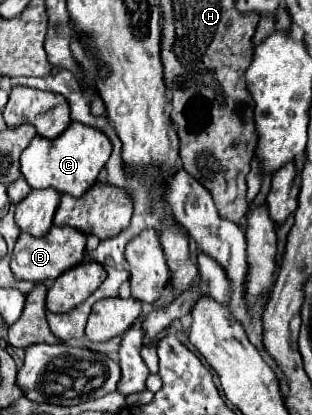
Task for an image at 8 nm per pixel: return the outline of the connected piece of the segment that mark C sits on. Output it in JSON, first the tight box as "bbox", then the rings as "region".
{"bbox":[21,121,111,197],"region":[[[73,121],[55,139],[45,139],[37,135],[31,141],[31,145],[21,153],[21,173],[31,185],[31,189],[53,187],[59,193],[81,197],[97,181],[97,175],[105,167],[109,155],[111,155],[111,141],[105,137],[103,131]]]}

